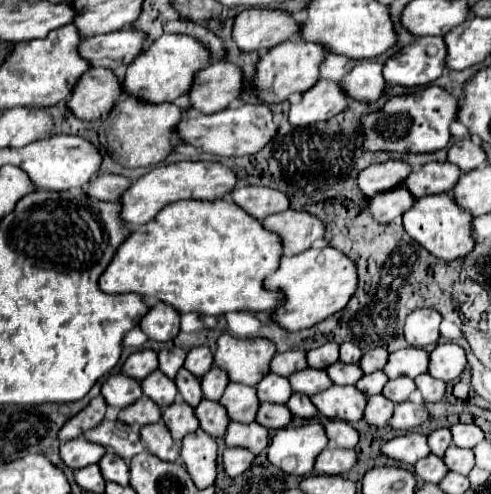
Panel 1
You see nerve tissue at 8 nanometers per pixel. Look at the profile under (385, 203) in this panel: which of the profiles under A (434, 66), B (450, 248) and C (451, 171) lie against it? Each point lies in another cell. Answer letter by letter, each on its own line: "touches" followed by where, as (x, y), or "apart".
A: apart
B: touches (409, 208)
C: touches (409, 190)

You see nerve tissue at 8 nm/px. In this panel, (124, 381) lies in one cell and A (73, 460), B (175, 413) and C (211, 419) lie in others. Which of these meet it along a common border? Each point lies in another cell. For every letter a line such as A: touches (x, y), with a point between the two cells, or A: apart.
A: apart
B: apart
C: apart

